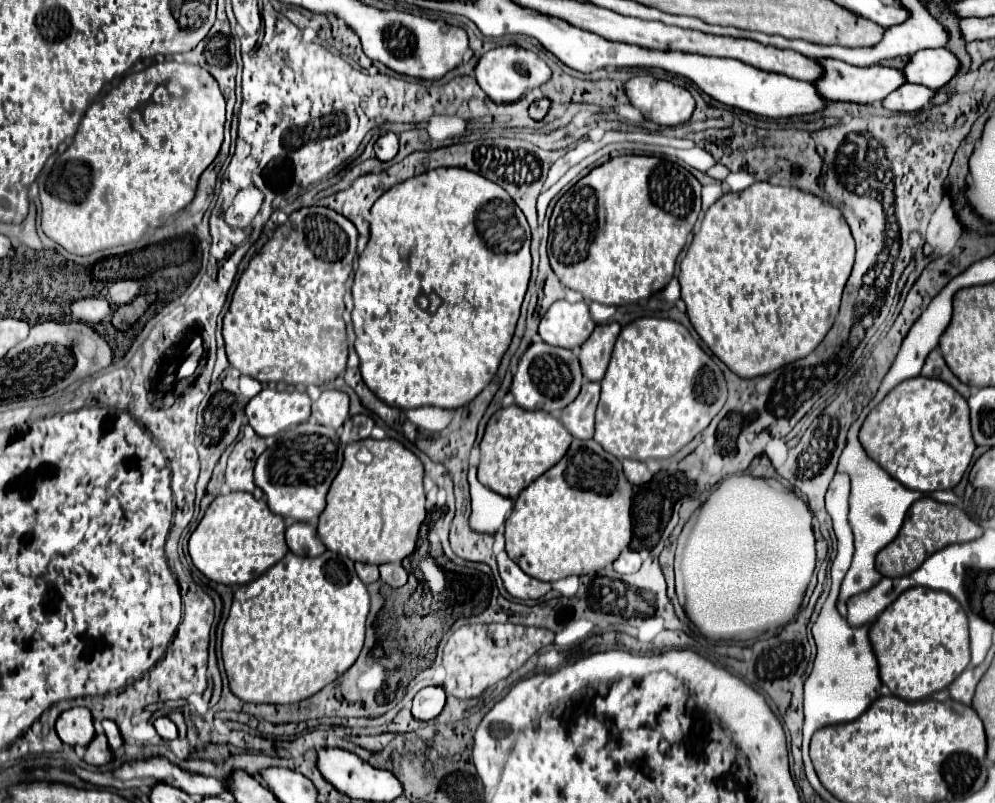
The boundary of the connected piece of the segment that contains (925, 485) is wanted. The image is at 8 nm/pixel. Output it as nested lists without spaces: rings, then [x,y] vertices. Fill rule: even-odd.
[[[926,377],[906,379],[894,387],[866,417],[860,429],[860,441],[868,457],[884,471],[902,485],[922,493],[954,489],[976,449],[966,399],[944,381]]]

